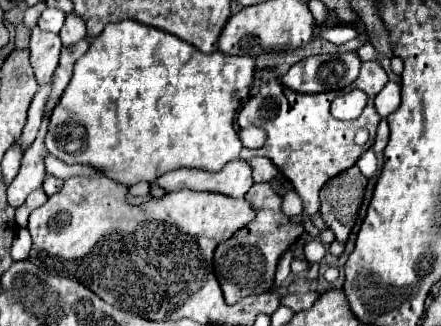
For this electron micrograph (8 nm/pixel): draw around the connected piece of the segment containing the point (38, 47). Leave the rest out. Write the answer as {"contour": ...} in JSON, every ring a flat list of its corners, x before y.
{"contour":[[39,26,31,30,29,52,31,52,31,66,39,86,51,82,51,76,59,64,59,50,61,50,59,34,39,30]]}

